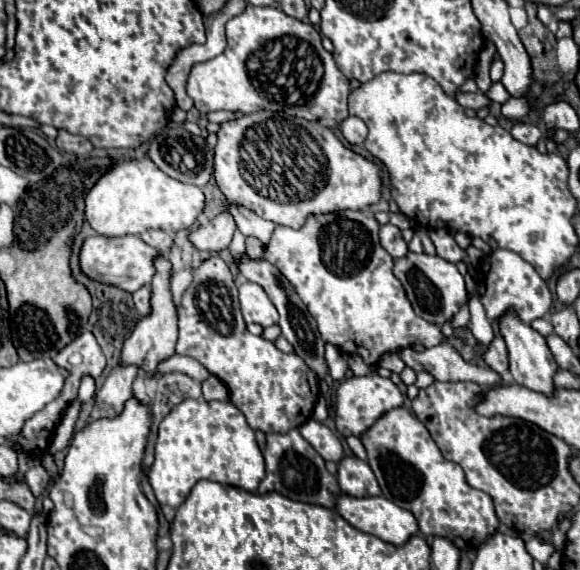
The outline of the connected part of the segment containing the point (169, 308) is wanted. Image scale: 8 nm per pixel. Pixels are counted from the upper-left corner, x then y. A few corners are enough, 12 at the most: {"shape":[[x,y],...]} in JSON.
{"shape":[[154,259],[150,313],[124,341],[122,363],[144,367],[174,355],[178,315],[172,263]]}

